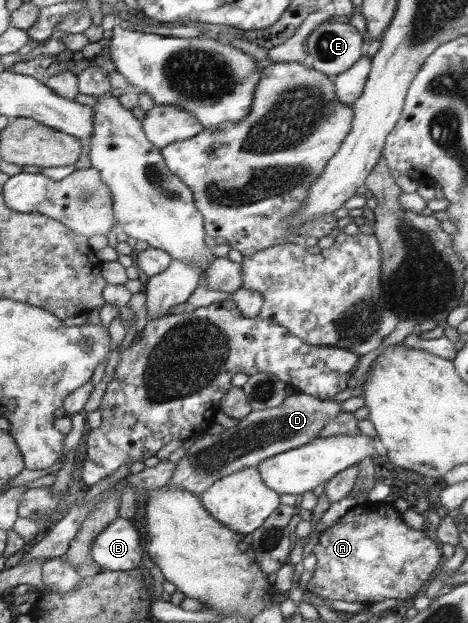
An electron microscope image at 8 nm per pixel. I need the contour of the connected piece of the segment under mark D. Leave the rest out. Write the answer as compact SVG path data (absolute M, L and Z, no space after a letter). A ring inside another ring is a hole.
M295 392L292 396L286 396L278 407L251 410L238 420L237 425L218 434L206 432L204 436L195 435L194 444L176 463L176 470L166 487L178 487L200 496L214 482L225 476L256 467L268 458L312 442L318 437L318 432L342 411L341 404Z

